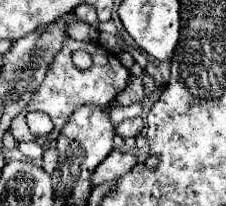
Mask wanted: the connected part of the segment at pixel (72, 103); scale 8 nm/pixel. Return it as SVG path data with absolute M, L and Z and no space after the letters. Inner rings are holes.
M67 38L63 48L55 54L53 58L53 64L49 66L47 70L47 76L45 80L39 84L39 88L33 92L29 104L27 104L27 112L31 110L41 110L41 112L47 112L55 124L53 132L47 136L49 142L57 140L61 128L65 126L65 122L71 118L71 114L79 108L79 106L95 106L95 108L107 108L115 96L125 90L127 86L131 84L131 74L129 70L121 64L119 56L111 54L109 50L105 50L103 46L95 44L95 42L77 42L73 38ZM75 50L87 50L91 56L93 56L93 66L89 70L79 70L73 60L71 60L71 54Z

